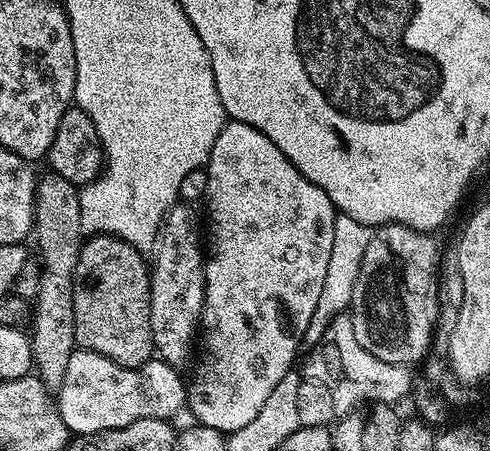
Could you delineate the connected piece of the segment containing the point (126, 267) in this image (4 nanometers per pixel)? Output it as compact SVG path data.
M93 234L80 247L80 255L78 256L78 264L76 271L72 277L72 291L74 292L74 336L76 337L76 345L82 350L93 350L102 356L106 356L110 360L114 360L123 366L131 366L139 368L143 362L149 361L153 357L154 347L152 344L152 333L150 332L150 266L142 255L136 251L137 247L131 242L122 240L113 234Z

